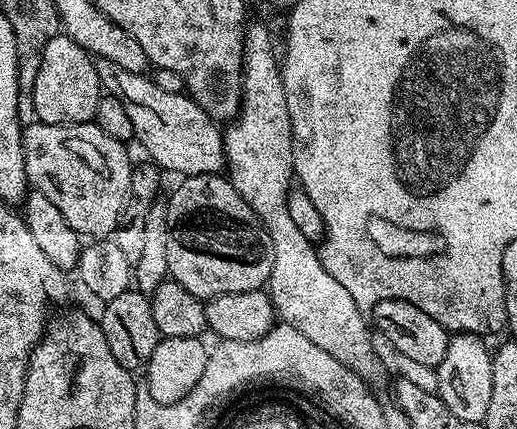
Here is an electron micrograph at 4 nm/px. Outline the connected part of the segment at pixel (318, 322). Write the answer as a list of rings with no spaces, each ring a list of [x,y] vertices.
[[[250,24],[245,31],[244,52],[244,88],[241,91],[240,113],[224,126],[225,163],[229,182],[243,195],[247,207],[255,211],[255,215],[263,223],[273,248],[271,275],[267,282],[267,292],[273,304],[274,314],[284,324],[289,325],[299,335],[311,339],[315,347],[327,351],[331,359],[339,359],[350,371],[356,373],[366,385],[376,387],[385,377],[385,369],[373,350],[373,337],[370,322],[366,314],[355,303],[351,291],[343,287],[343,283],[335,280],[335,275],[323,267],[318,246],[299,231],[298,225],[291,219],[287,211],[289,191],[295,181],[295,138],[293,135],[293,117],[289,114],[289,104],[285,94],[285,84],[281,78],[279,53],[273,50],[273,41],[269,38],[269,29],[265,25]]]

